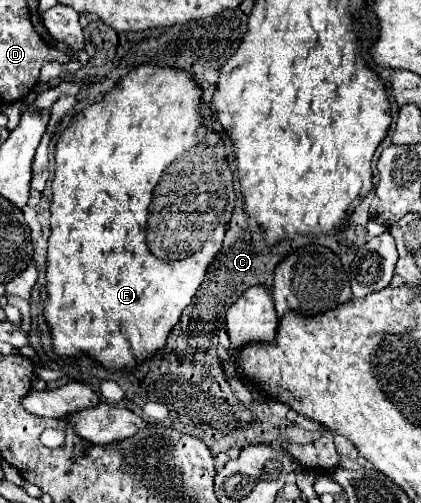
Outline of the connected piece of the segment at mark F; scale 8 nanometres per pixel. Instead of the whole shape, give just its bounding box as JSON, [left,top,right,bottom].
[44,64,236,372]

